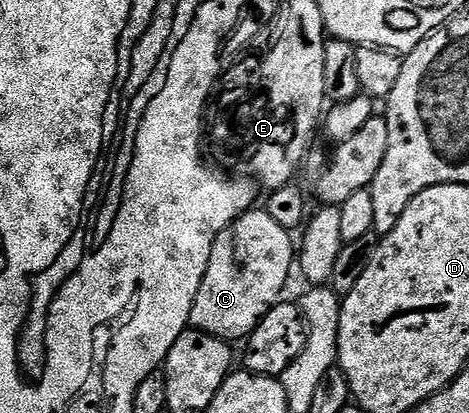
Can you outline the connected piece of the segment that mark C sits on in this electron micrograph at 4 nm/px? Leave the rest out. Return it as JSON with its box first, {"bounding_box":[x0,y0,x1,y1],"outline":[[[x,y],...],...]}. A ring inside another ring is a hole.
{"bounding_box":[189,209,295,341],"outline":[[[265,209],[246,211],[229,223],[211,245],[211,261],[207,261],[207,273],[203,273],[199,293],[195,293],[189,327],[226,341],[248,340],[263,316],[282,302],[289,274],[295,271],[293,238]]]}

